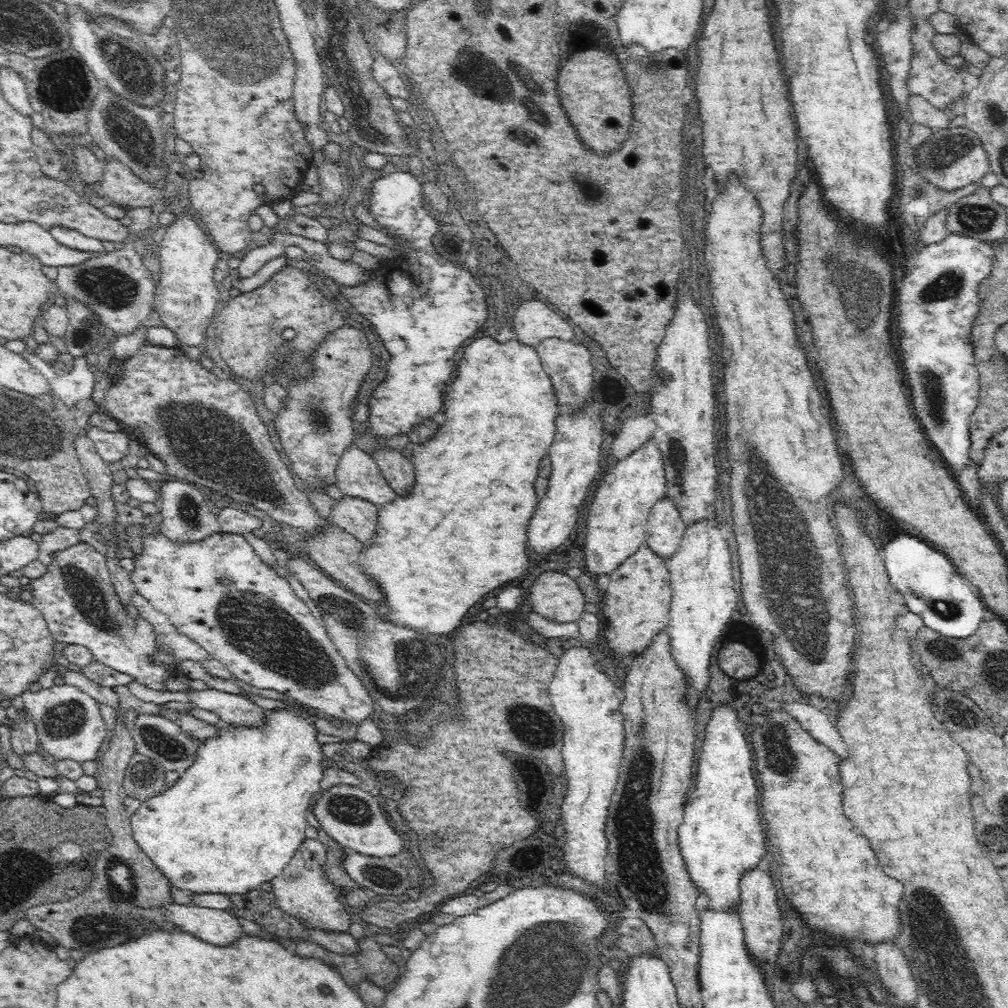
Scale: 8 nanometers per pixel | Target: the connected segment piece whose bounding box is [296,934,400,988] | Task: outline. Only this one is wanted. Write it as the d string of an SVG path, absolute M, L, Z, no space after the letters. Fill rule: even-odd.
M364 934L364 936L357 940L359 953L356 955L332 952L311 939L298 939L296 941L298 956L302 956L302 958L319 958L320 960L323 960L326 964L330 964L334 968L337 968L337 970L343 975L343 978L345 978L345 981L352 986L357 985L364 976L366 976L372 979L376 985L388 988L388 984L393 983L398 977L398 972L400 971L400 964L392 960L384 952L383 946L375 939L375 936L372 935Z

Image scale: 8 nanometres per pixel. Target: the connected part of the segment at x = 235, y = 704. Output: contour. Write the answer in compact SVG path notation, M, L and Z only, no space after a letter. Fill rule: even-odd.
M188 689L190 704L217 714L227 725L260 726L264 709L245 700L242 696L220 690Z

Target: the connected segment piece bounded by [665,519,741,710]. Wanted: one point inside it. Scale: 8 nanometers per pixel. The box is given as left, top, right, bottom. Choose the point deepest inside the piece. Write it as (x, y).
(703, 599)

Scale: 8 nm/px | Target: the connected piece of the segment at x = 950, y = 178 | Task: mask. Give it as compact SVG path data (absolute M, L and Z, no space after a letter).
M967 126L935 130L914 152L914 170L928 183L942 191L963 189L990 173L989 159L978 135Z

